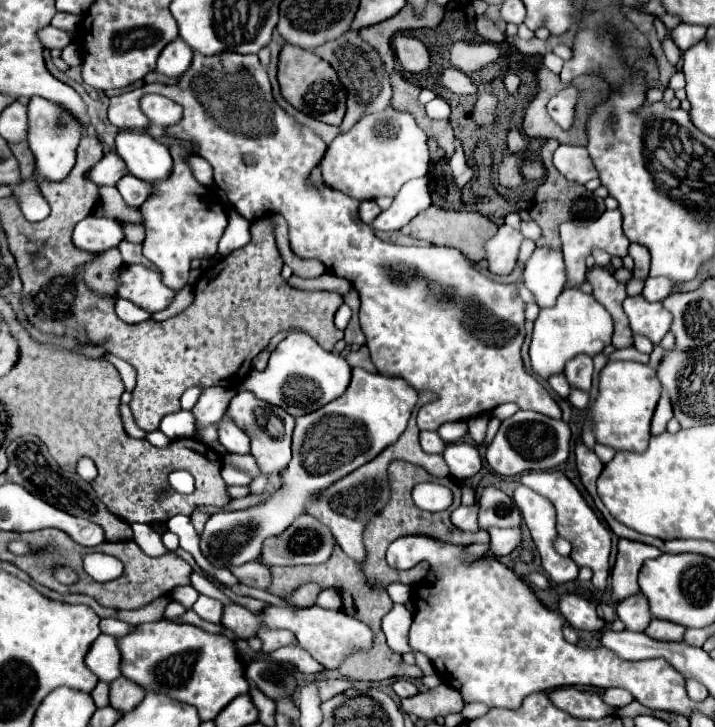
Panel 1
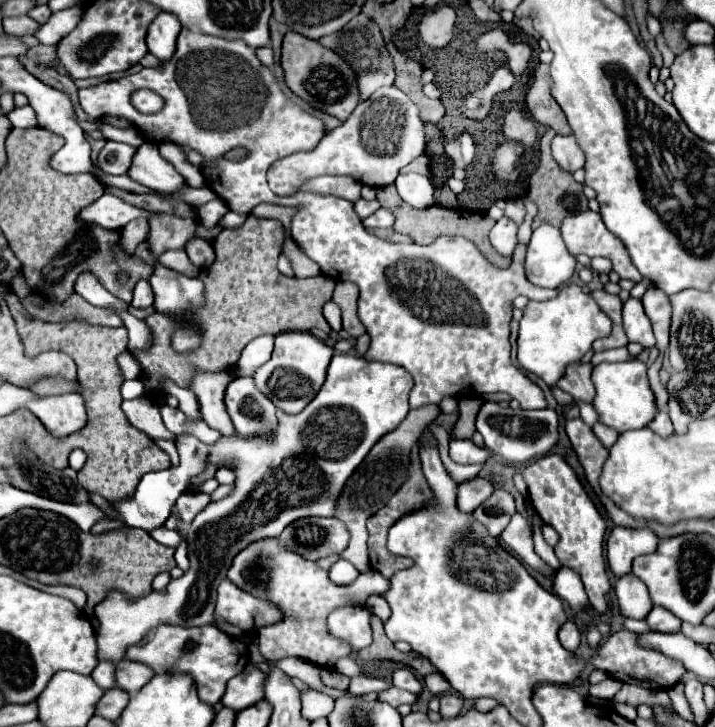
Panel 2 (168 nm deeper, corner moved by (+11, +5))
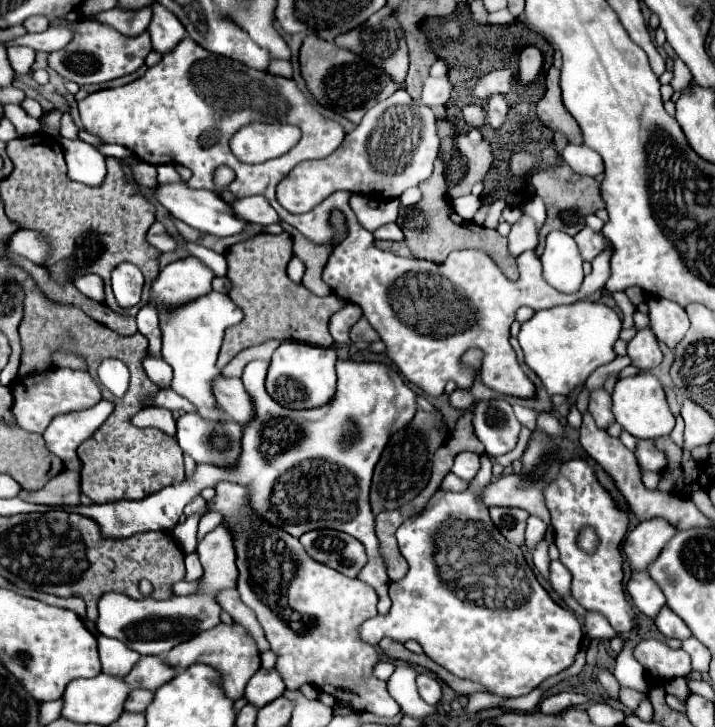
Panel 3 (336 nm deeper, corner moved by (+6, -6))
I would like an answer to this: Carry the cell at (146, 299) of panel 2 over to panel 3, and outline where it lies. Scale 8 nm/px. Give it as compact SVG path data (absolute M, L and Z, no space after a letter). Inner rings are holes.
M146 305L138 311L136 315L138 331L148 337L150 341L150 355L152 357L162 357L162 333L160 333L160 323L158 323L158 313L154 311L154 305Z

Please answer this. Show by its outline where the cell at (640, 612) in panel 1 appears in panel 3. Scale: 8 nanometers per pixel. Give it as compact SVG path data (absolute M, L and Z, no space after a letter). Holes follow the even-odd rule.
M634 571L626 587L628 587L628 593L630 593L636 609L648 617L656 617L658 611L666 603L660 587L648 575L648 571Z

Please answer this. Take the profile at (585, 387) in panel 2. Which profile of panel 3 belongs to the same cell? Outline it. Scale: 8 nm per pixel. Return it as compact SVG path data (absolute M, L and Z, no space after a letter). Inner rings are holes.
M604 389L592 391L588 411L592 413L592 417L596 419L600 429L608 429L608 425L612 425L616 421L614 413L612 413L612 397Z

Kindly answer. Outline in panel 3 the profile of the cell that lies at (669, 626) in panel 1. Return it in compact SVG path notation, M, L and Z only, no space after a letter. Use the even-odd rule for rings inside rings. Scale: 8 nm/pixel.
M662 607L654 621L666 637L676 637L676 639L692 637L692 631L686 627L686 623L674 611L670 611L670 607Z

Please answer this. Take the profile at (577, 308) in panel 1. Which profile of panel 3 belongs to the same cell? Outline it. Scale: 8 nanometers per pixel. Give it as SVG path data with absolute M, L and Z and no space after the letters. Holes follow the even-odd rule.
M578 301L574 305L536 311L530 321L522 323L518 341L526 365L540 377L548 395L570 395L578 385L586 383L594 369L616 357L612 347L618 341L620 329L622 321L608 305Z

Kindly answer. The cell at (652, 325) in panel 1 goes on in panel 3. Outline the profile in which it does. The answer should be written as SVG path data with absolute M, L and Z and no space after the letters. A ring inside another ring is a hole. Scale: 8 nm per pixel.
M650 327L638 329L636 337L628 343L628 355L632 359L632 365L638 367L640 371L654 369L662 363L662 351L660 351L656 335L650 331Z

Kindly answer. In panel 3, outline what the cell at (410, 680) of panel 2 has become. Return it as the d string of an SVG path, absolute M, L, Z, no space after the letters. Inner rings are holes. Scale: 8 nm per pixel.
M422 673L422 675L418 675L416 683L418 683L420 697L422 697L426 703L436 705L436 703L440 701L440 697L442 697L442 685L440 685L440 681L438 681L436 675Z

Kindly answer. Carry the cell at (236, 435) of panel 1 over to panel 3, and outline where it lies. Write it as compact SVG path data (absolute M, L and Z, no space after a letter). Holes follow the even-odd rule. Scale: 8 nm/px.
M216 291L194 303L188 303L186 307L178 307L178 311L160 313L160 327L164 339L162 357L174 369L170 389L192 401L198 407L198 413L206 419L222 419L222 415L216 411L216 401L212 397L212 379L216 379L220 373L220 369L216 367L216 359L224 331L240 323L242 319L244 313L232 303L232 299Z

